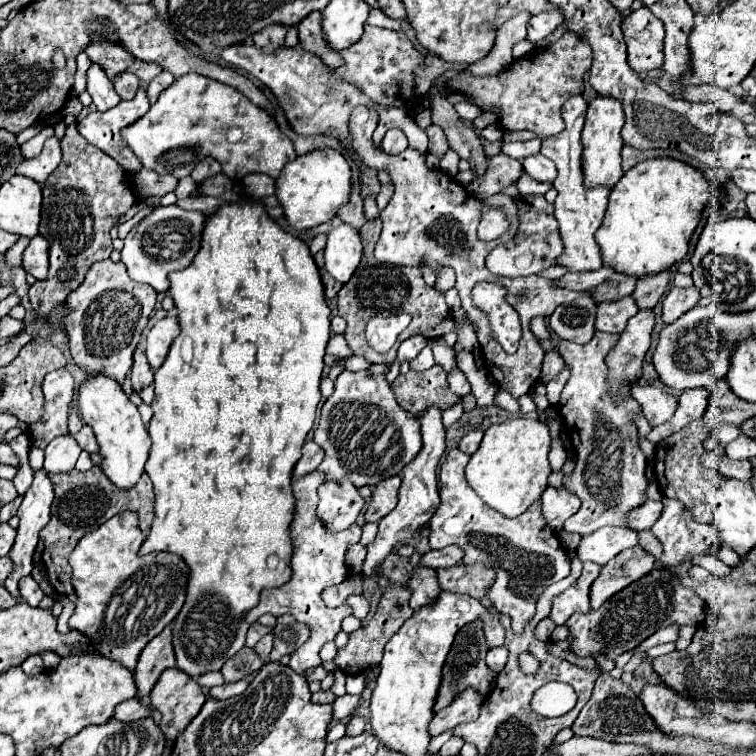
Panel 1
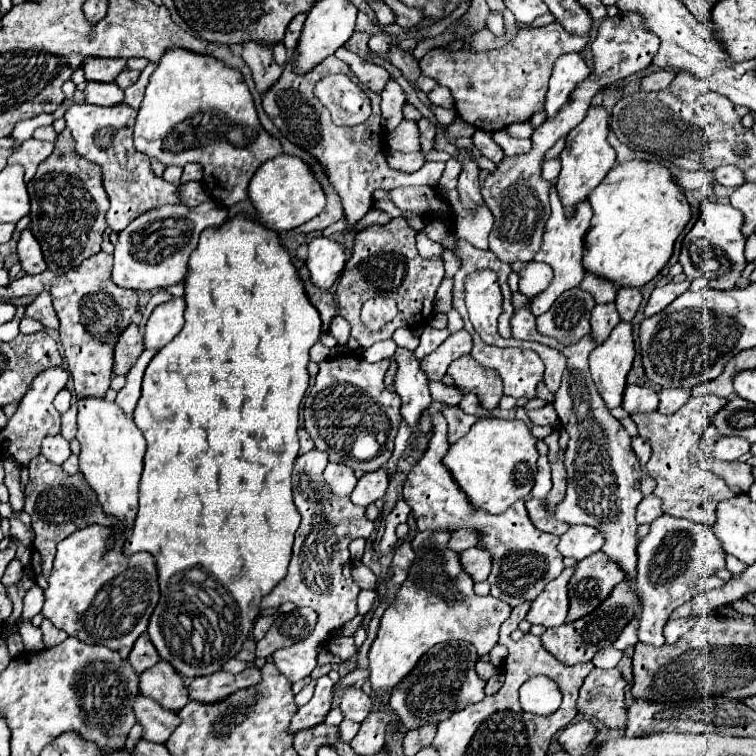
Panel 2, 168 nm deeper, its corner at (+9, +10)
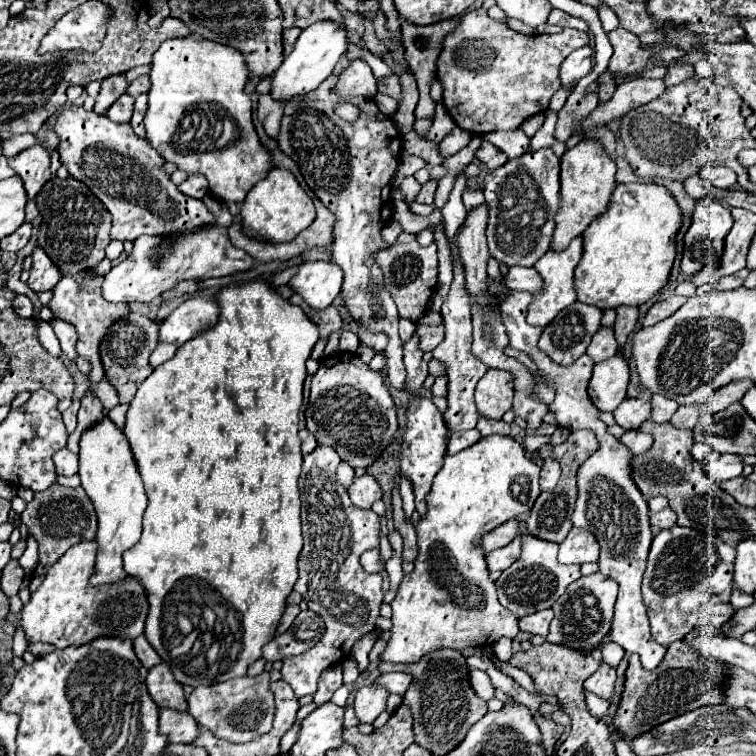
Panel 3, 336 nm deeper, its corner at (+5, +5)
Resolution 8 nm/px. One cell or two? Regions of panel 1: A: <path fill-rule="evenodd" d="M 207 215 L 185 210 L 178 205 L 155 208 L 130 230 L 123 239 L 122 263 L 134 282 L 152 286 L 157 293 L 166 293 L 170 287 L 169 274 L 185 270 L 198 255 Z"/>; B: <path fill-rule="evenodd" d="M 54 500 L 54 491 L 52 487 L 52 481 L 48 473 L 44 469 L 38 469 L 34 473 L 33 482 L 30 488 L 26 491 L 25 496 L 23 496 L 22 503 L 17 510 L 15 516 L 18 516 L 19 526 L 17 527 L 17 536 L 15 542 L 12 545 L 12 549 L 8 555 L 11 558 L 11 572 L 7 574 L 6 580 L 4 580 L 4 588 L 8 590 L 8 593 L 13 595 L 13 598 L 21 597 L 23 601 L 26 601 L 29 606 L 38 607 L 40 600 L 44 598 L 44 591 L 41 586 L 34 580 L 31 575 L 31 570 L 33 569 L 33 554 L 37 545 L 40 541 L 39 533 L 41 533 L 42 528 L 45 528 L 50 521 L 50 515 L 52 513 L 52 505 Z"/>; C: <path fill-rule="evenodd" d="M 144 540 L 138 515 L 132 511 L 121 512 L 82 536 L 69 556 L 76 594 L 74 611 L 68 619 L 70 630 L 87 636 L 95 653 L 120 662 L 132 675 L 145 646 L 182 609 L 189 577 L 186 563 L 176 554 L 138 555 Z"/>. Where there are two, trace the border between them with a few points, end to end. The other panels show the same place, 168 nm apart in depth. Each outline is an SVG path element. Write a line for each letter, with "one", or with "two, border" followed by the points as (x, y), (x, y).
A: one
B: two, border (30, 575), (24, 575), (18, 581), (18, 591), (21, 596)
C: one

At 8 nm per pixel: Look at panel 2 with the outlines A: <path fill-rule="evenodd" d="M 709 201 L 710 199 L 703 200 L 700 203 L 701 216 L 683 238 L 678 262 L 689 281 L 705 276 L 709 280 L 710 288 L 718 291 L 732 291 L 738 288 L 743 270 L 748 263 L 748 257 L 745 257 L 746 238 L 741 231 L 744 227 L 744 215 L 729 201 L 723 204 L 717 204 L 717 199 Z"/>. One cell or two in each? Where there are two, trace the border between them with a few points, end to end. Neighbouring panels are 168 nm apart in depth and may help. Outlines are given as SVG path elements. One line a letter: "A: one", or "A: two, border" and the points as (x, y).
A: one

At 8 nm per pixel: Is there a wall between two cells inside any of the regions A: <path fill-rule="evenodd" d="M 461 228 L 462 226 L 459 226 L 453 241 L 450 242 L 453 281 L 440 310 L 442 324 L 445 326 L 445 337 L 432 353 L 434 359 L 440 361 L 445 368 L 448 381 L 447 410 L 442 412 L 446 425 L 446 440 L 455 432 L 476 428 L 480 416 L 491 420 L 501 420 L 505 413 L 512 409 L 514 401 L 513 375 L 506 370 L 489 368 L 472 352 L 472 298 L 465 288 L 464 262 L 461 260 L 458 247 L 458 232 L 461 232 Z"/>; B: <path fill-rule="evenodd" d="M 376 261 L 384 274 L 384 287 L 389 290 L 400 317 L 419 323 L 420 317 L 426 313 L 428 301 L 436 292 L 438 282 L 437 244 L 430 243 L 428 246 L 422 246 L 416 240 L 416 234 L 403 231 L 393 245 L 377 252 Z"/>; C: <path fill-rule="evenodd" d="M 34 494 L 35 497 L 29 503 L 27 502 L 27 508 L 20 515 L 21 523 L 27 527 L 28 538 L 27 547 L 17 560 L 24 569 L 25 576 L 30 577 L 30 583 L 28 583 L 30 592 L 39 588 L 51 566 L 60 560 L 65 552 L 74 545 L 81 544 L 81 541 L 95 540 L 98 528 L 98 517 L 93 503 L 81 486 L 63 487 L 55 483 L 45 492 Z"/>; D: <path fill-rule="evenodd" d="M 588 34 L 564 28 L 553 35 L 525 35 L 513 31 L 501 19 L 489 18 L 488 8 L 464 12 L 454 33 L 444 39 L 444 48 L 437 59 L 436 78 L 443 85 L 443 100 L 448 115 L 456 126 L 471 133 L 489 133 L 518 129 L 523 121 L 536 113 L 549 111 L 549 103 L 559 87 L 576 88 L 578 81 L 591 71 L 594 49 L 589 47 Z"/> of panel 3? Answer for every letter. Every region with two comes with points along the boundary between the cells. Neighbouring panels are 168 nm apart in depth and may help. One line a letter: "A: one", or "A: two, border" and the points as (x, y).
A: two, border (490, 368), (476, 382), (473, 389), (474, 404), (480, 415)
B: one
C: two, border (28, 535), (30, 534), (38, 544), (38, 560), (30, 578)
D: two, border (588, 44), (582, 44), (575, 48), (561, 63), (559, 67), (561, 85)

